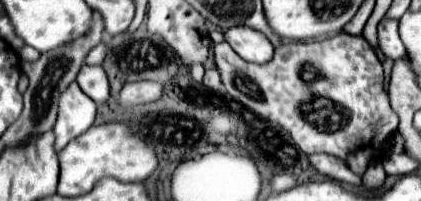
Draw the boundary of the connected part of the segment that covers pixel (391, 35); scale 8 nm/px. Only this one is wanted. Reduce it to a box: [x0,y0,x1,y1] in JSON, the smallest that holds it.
[377,18,405,58]

